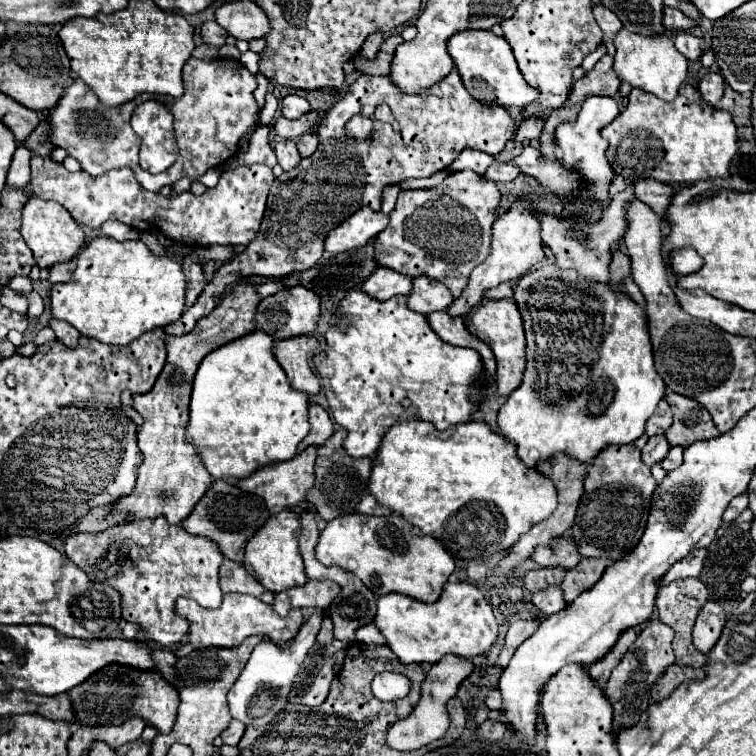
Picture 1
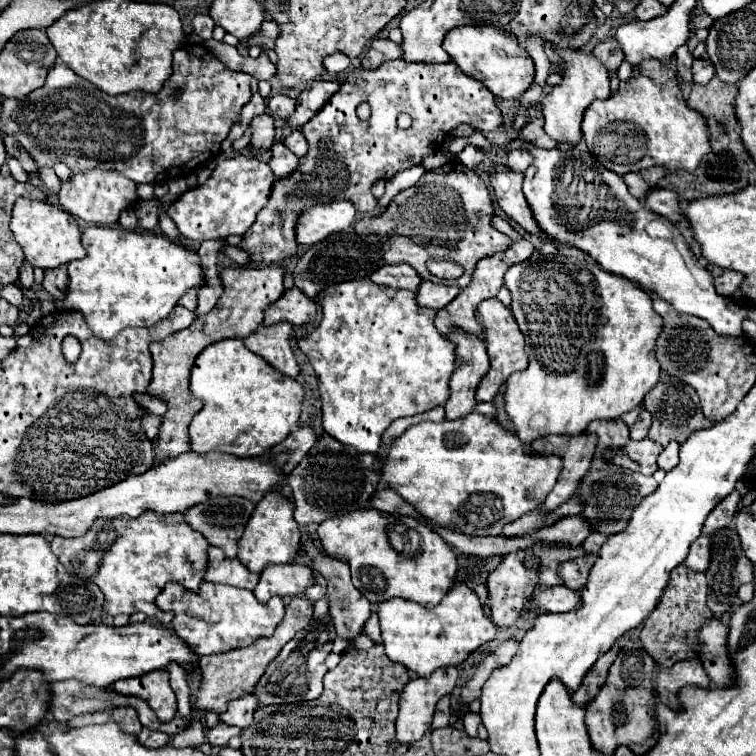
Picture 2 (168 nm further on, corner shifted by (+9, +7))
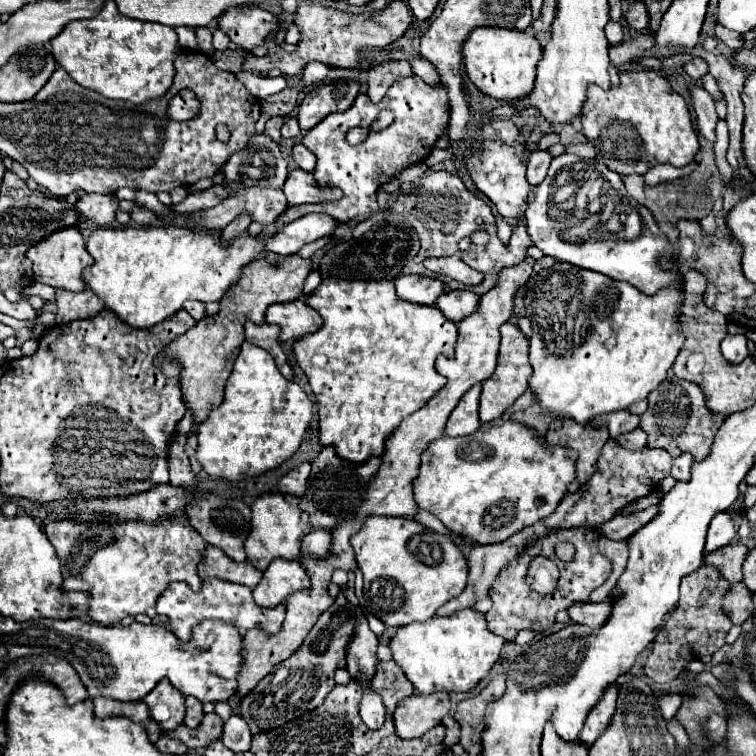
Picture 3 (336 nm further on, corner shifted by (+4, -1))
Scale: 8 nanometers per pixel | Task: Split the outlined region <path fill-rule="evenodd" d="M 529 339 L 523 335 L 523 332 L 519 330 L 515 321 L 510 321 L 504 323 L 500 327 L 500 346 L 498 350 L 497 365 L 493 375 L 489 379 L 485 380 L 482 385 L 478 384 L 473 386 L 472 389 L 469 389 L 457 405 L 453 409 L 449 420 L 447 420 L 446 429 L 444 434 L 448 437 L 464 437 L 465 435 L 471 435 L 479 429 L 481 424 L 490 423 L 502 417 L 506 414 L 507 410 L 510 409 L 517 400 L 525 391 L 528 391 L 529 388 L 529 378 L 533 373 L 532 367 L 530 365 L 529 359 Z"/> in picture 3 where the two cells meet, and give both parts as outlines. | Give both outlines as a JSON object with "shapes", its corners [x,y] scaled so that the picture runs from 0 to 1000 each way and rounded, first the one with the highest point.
{"shapes":[[[[681,425],[667,427],[661,433],[661,458],[657,483],[652,496],[638,507],[634,526],[634,556],[636,561],[648,560],[669,548],[694,517],[700,513],[700,500],[705,493],[700,475],[700,448],[687,437]]],[[[635,508],[620,515],[599,541],[591,556],[587,574],[593,578],[614,578],[634,567],[634,526],[638,511]]]]}

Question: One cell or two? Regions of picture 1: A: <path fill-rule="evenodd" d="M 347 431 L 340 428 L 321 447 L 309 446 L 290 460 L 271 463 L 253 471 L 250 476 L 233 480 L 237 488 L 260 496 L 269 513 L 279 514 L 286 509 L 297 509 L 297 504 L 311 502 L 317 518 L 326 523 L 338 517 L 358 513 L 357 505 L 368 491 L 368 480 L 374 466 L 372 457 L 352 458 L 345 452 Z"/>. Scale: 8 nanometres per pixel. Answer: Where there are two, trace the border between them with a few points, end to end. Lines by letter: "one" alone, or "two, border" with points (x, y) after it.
A: two, border (318, 447), (314, 460), (314, 481), (307, 492), (306, 501)

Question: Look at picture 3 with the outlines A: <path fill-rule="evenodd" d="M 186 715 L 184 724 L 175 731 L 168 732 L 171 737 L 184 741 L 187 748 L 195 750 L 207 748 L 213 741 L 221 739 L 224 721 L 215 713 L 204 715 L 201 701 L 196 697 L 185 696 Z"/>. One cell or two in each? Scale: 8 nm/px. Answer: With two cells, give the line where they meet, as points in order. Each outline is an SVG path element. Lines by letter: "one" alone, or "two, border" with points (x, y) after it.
A: two, border (204, 715), (199, 724), (193, 729), (183, 724)

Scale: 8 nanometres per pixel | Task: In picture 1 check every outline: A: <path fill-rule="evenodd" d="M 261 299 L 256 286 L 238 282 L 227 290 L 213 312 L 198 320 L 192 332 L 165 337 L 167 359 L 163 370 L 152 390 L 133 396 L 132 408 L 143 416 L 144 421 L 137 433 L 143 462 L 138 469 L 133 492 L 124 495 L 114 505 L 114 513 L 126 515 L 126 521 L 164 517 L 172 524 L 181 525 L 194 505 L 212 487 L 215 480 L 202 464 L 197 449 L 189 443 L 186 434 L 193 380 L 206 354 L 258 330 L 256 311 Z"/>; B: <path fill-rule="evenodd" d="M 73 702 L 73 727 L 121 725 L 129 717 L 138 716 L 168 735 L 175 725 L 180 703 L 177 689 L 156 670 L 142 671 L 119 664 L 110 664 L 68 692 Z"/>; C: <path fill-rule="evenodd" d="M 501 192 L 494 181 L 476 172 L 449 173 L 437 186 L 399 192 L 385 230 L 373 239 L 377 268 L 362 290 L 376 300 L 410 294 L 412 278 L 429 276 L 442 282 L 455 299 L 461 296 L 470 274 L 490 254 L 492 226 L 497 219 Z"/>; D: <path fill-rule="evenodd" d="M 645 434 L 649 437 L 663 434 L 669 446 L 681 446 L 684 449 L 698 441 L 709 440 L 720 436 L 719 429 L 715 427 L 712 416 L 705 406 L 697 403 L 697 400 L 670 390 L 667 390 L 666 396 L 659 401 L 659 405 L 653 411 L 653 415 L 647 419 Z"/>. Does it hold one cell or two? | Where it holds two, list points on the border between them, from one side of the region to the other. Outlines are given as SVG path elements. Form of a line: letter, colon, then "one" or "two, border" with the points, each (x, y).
A: one
B: one
C: two, border (380, 267), (388, 267), (412, 277)
D: two, border (664, 398), (670, 407), (672, 415), (670, 426), (664, 435)

